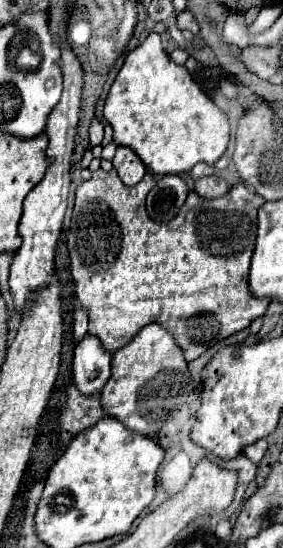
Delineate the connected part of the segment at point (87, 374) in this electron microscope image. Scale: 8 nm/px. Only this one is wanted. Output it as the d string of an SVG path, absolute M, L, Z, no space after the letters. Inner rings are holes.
M87 334L75 348L73 380L81 394L91 396L103 390L111 376L111 354L101 348L101 342Z

